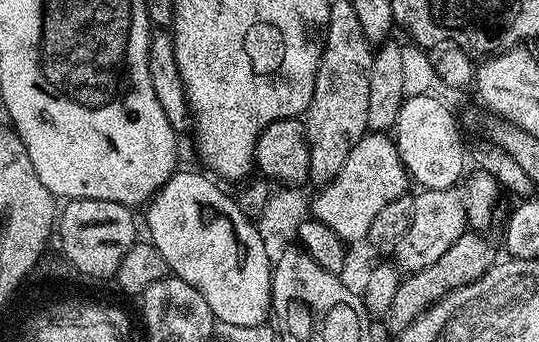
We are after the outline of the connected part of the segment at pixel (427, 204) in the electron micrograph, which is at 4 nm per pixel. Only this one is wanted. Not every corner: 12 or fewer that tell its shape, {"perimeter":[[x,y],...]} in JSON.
{"perimeter":[[456,189],[420,191],[395,247],[405,274],[467,233]]}

